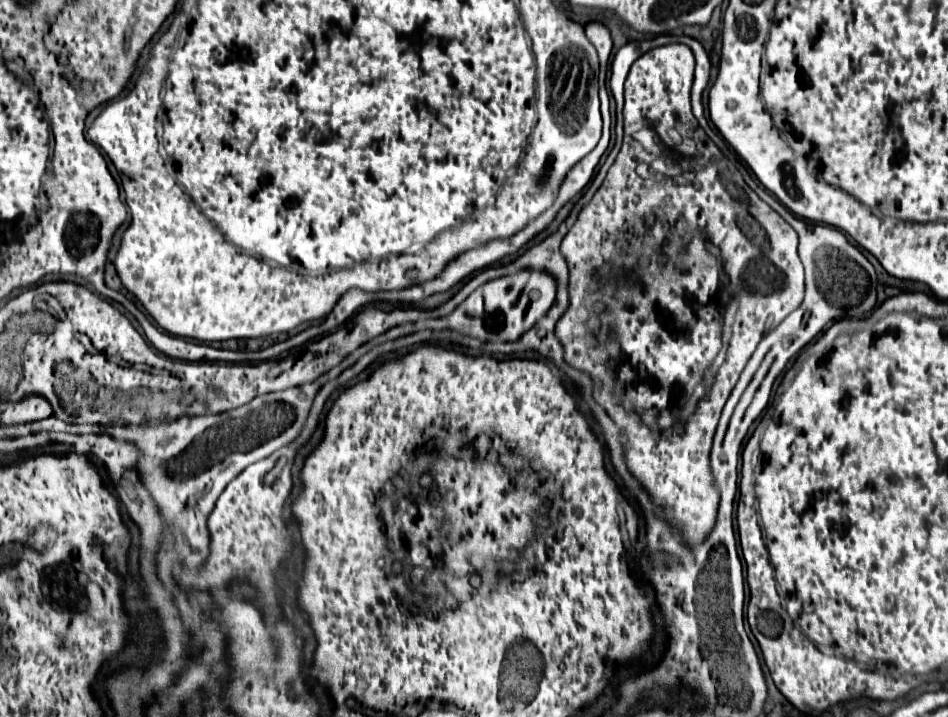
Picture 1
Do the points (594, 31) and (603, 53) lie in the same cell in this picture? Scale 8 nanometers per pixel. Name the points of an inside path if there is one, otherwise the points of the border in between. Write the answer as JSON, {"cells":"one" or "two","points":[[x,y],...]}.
{"cells":"one","points":[[607,43]]}

